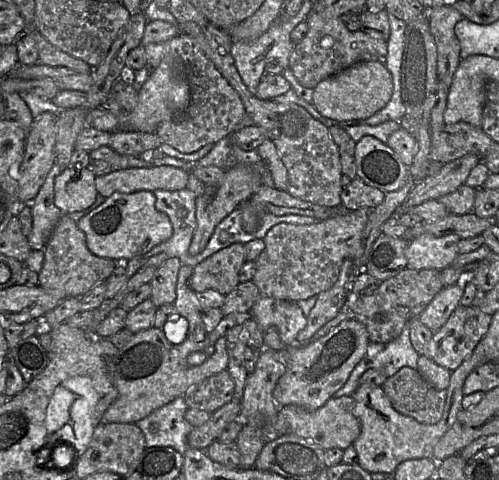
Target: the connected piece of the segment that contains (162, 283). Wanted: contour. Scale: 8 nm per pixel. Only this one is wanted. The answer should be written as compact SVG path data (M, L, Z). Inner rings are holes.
M176 257L165 260L152 278L151 296L157 308L162 305L172 304L176 299L176 284L181 262Z

